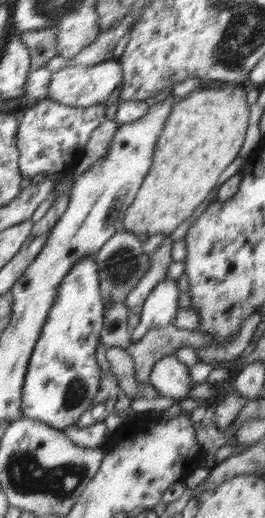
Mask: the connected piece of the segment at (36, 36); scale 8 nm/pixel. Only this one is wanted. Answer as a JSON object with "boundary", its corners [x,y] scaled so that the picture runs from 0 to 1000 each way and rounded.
{"boundary":[[[200,54],[87,60],[79,83],[109,97],[117,137],[170,129],[200,108],[219,106],[208,71],[215,71],[215,62]]]}

